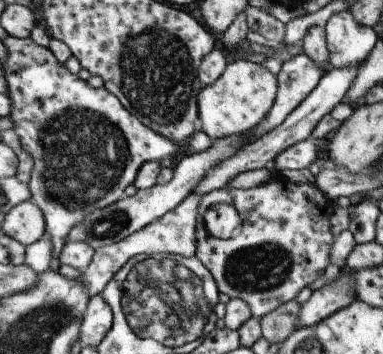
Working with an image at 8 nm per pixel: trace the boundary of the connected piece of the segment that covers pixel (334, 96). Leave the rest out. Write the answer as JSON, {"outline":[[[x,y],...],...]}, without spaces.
{"outline":[[[360,62],[358,66],[350,66],[350,68],[331,68],[326,74],[319,78],[319,82],[314,86],[314,89],[284,118],[284,122],[276,128],[272,128],[266,134],[262,134],[260,138],[254,139],[252,142],[248,142],[246,146],[242,146],[242,150],[238,150],[236,154],[232,154],[230,158],[222,160],[220,164],[216,164],[208,174],[194,186],[194,194],[200,194],[201,196],[210,192],[210,190],[217,190],[218,188],[224,188],[228,185],[228,182],[242,172],[261,169],[265,167],[266,162],[273,161],[273,159],[280,153],[301,142],[310,138],[310,132],[316,128],[318,121],[325,115],[329,114],[330,110],[334,108],[336,104],[343,101],[343,97],[348,88],[350,88],[350,82],[352,78],[356,76],[358,68],[362,66],[364,62]]]}

